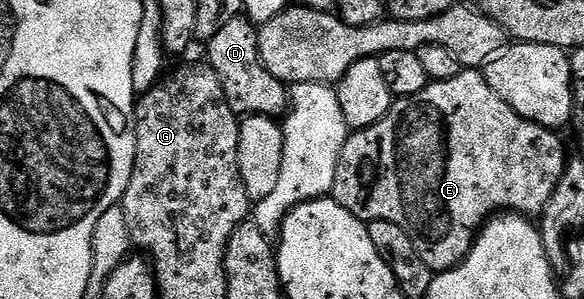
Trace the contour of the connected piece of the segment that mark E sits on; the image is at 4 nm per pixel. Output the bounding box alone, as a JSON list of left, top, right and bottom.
[331,68,567,274]

